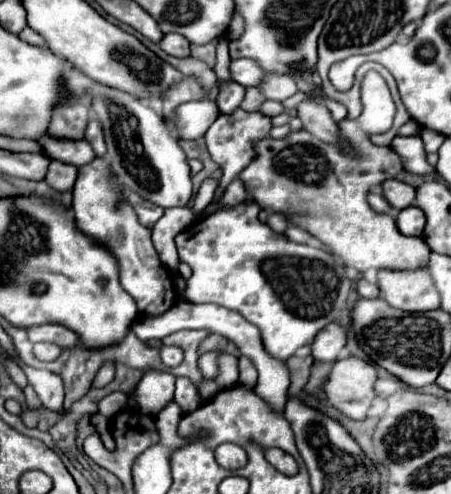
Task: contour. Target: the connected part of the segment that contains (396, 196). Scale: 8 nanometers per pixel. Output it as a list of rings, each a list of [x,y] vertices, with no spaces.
[[[396,178],[382,182],[382,194],[388,200],[388,204],[396,210],[412,206],[412,202],[416,198],[416,190],[412,186],[408,186],[406,182],[400,182]]]

